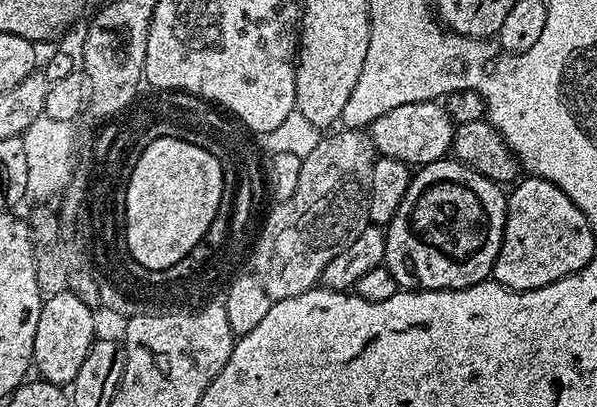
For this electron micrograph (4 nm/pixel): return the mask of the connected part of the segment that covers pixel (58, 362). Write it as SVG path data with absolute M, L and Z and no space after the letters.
M69 290L57 295L50 294L41 304L39 325L35 329L32 366L41 374L38 376L44 382L72 385L75 373L79 373L87 353L93 348L94 338L95 326L91 309L79 296L73 295Z

